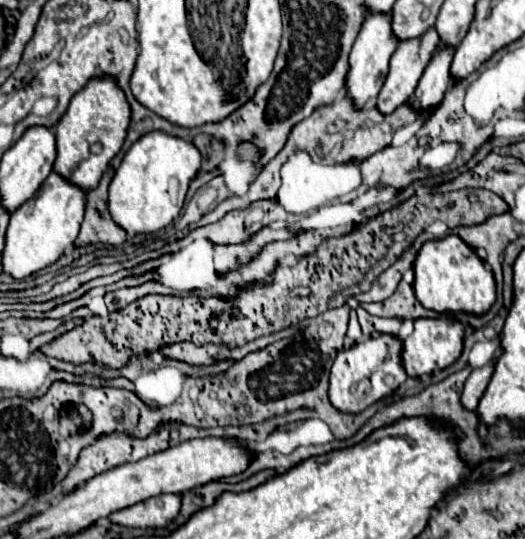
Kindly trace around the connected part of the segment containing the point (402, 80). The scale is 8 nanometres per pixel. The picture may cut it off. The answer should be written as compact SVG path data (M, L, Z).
M430 27L424 35L420 35L420 39L406 39L404 43L398 43L398 49L390 59L390 73L376 101L382 113L392 113L398 105L412 97L412 91L416 89L434 51L436 27Z

